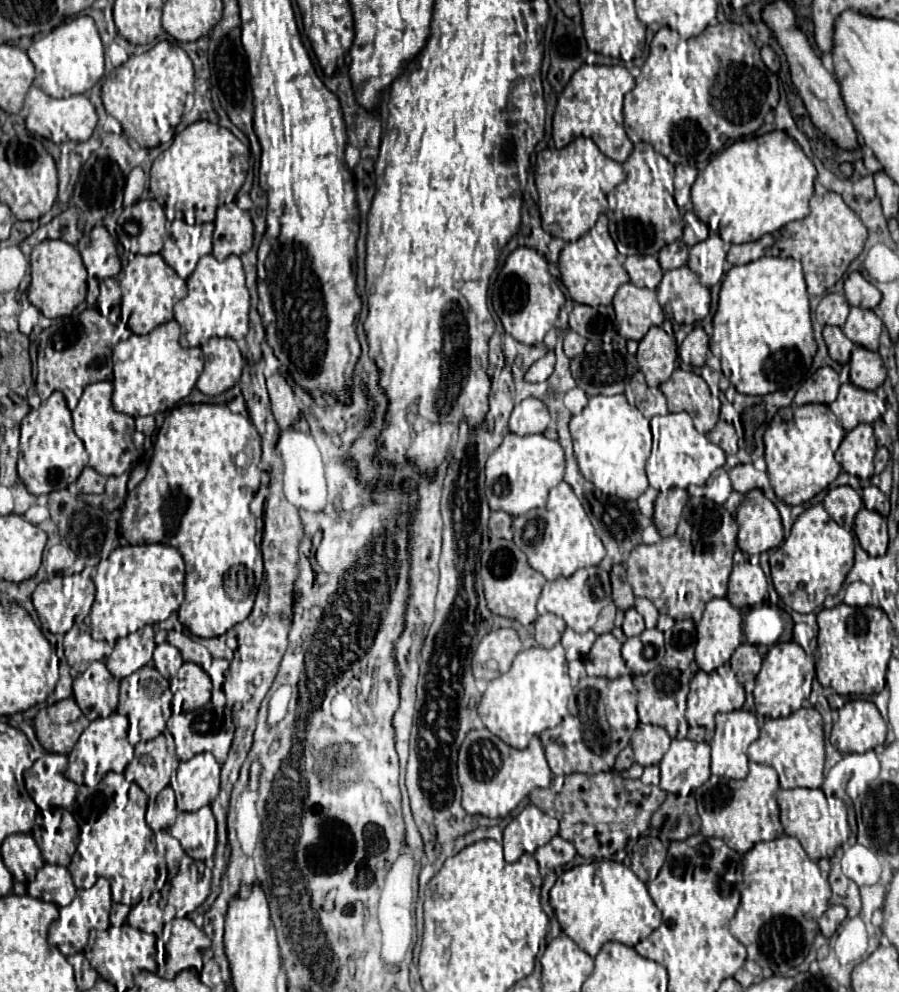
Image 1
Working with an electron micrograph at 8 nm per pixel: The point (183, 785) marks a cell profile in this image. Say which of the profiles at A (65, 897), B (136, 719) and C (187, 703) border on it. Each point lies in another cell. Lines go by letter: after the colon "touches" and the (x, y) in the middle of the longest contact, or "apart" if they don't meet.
A: apart
B: apart
C: apart

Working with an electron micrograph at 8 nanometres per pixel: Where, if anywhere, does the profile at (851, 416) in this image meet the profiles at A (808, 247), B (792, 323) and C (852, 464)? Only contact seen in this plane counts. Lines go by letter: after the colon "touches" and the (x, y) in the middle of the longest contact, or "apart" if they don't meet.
A: apart
B: apart
C: touches (858, 424)

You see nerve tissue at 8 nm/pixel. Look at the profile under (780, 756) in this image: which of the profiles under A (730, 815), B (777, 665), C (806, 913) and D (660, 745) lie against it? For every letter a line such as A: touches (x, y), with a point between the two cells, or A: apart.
A: touches (769, 765)
B: touches (788, 715)
C: apart
D: apart

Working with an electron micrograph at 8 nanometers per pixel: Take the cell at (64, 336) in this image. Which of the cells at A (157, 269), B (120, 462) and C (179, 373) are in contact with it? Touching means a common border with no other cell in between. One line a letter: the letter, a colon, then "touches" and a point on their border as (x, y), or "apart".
A: touches (125, 324)
B: touches (85, 387)
C: touches (111, 365)

